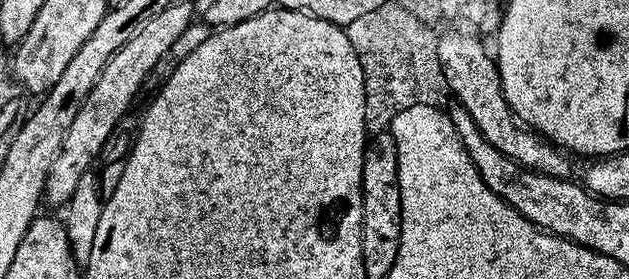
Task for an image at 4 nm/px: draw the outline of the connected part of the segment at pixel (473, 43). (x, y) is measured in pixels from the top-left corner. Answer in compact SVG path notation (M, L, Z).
M442 31L437 38L437 53L443 70L445 87L451 93L452 99L461 104L463 110L467 110L467 114L471 114L471 122L475 122L475 126L479 126L483 138L487 138L487 142L491 142L491 146L495 146L495 150L507 154L507 158L511 158L516 164L522 164L523 167L529 168L533 172L538 172L544 176L563 178L564 180L570 179L574 175L572 164L574 161L557 145L549 143L544 136L538 136L528 124L520 123L514 116L511 106L503 94L503 82L497 69L497 61L491 55L490 49L489 52L485 49L484 42L486 41L472 31L461 31L465 32L444 33Z

